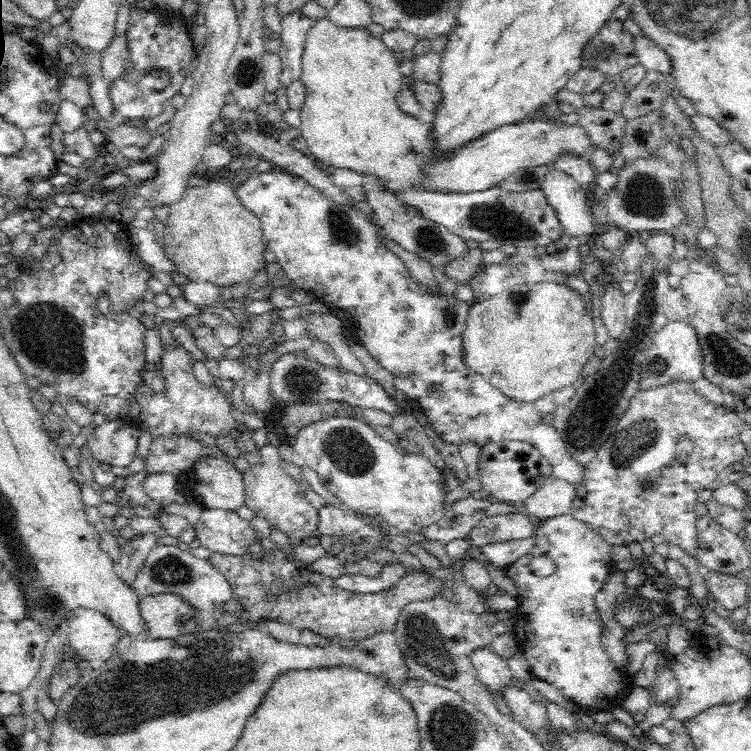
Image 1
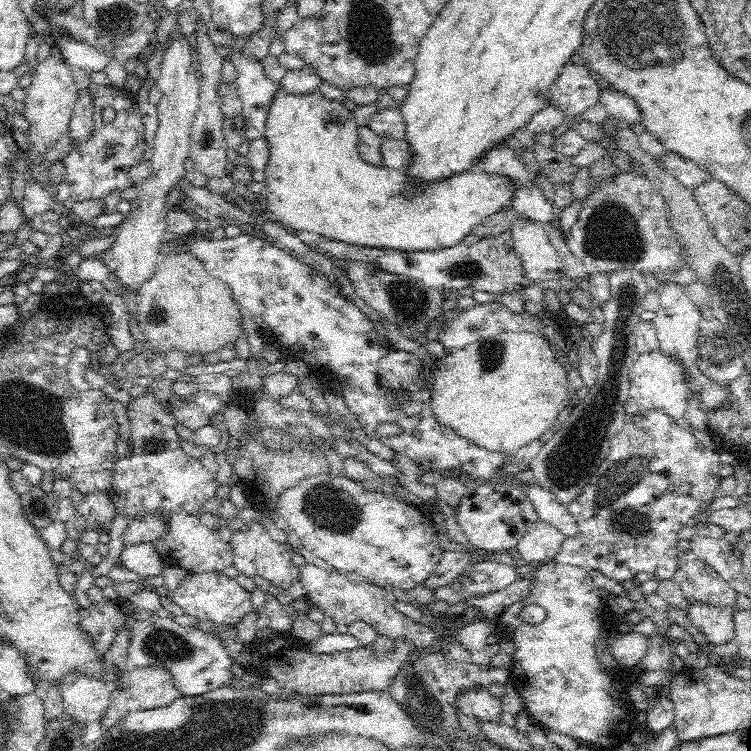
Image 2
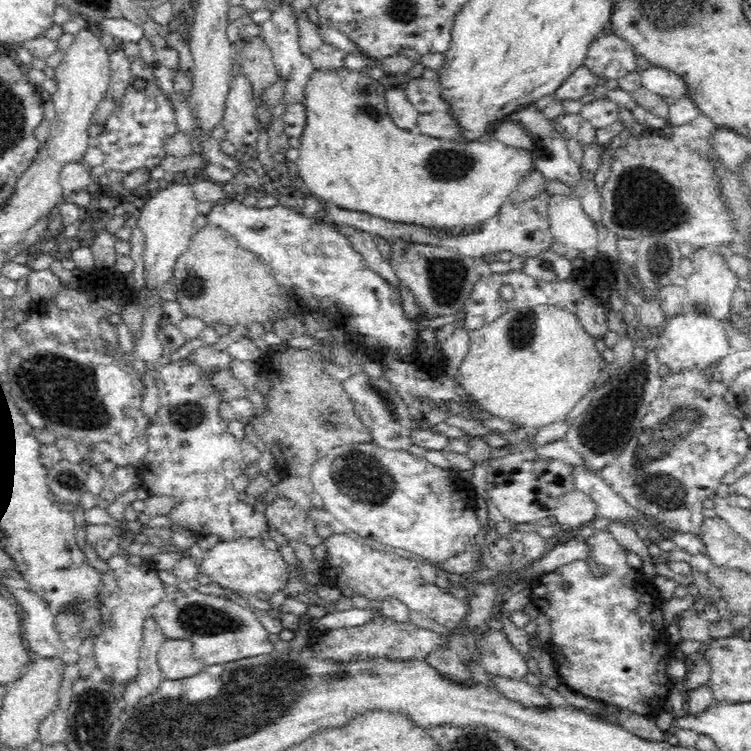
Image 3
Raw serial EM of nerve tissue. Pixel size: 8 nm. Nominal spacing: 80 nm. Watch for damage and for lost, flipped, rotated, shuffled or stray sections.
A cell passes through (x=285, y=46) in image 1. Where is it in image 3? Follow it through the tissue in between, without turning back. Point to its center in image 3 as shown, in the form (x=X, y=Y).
(x=280, y=32)

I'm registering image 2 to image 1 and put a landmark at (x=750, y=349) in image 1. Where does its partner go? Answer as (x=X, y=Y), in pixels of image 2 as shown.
(x=725, y=383)

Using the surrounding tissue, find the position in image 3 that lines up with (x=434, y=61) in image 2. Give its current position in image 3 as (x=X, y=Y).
(x=466, y=31)

